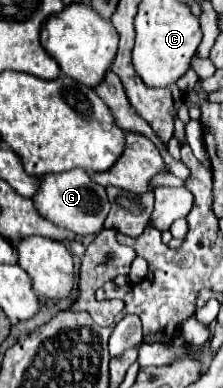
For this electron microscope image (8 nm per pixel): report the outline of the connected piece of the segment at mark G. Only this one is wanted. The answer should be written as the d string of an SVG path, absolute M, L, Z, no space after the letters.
M69 170L65 174L49 174L41 178L41 186L33 198L39 214L55 226L67 228L77 236L97 234L103 230L103 222L109 214L109 200L103 186L97 186L85 170Z

